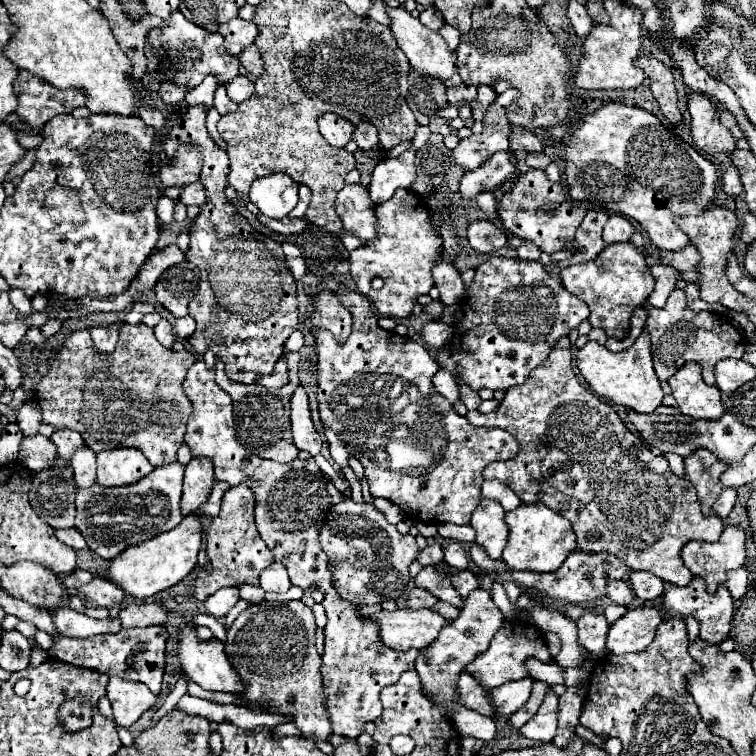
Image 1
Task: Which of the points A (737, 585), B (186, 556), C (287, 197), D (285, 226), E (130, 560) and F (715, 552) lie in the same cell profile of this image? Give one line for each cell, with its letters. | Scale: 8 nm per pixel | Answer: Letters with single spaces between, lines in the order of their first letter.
A
B E
C
D
F

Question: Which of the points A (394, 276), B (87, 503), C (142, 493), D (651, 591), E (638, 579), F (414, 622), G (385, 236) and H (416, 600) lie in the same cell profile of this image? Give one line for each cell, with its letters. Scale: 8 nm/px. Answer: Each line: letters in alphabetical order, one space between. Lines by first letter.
A G
B C
D E
F
H

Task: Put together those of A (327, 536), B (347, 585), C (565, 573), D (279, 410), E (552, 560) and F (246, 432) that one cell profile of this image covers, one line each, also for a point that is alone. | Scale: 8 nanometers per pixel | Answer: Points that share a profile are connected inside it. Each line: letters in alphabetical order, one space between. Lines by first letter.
A B
C
D F
E

